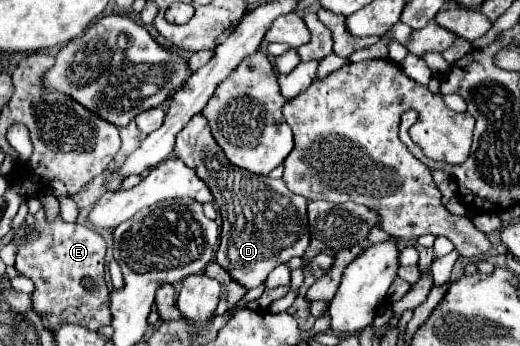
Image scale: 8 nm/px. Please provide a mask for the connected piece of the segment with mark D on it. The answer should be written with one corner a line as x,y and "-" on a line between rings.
197,114
193,120
189,120
187,126
177,134
175,156
185,160
185,164
189,164
205,184
209,184
215,196
217,208
223,218
221,244
215,252
215,260
223,270
229,272
235,282
239,282
247,290
257,288
273,268
293,256
305,254
309,246
307,198
289,192
283,180
273,180
269,176
259,176
233,166
211,136
209,122
203,114

